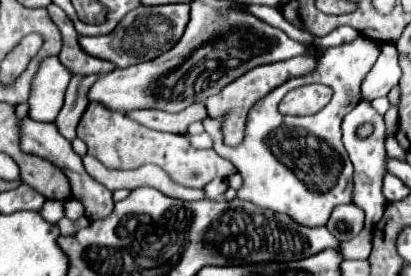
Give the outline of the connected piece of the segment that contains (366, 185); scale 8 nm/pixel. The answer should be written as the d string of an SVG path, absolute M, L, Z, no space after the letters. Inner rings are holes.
M362 100L344 118L342 132L344 132L344 146L350 154L352 164L354 164L354 202L366 212L366 228L370 230L382 218L384 208L386 208L386 198L382 194L382 178L386 174L386 146L384 146L384 142L386 142L386 124L384 124L384 116L378 114L368 100ZM364 122L374 124L374 134L368 136L368 138L358 138L356 130Z

